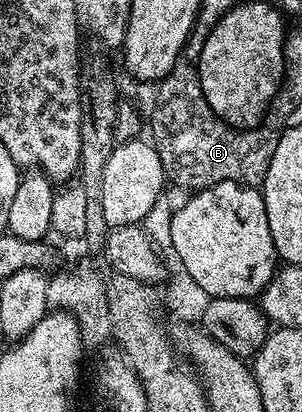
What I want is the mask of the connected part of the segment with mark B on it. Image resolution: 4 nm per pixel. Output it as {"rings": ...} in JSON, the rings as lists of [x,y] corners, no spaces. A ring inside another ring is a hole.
{"rings":[[[179,59],[166,77],[156,86],[161,102],[153,109],[153,137],[151,144],[157,150],[165,168],[166,178],[182,191],[205,189],[224,181],[234,181],[240,185],[261,187],[265,184],[265,137],[261,137],[261,149],[257,141],[245,141],[229,133],[231,126],[211,111],[199,83],[199,75],[194,62]]]}

